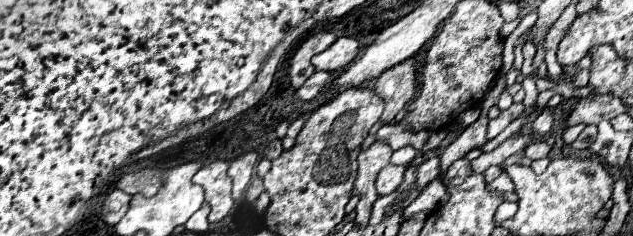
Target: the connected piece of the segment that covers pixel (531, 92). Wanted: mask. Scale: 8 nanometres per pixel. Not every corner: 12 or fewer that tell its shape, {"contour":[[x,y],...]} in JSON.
{"contour":[[531,76],[524,78],[523,104],[530,114],[539,92]]}

